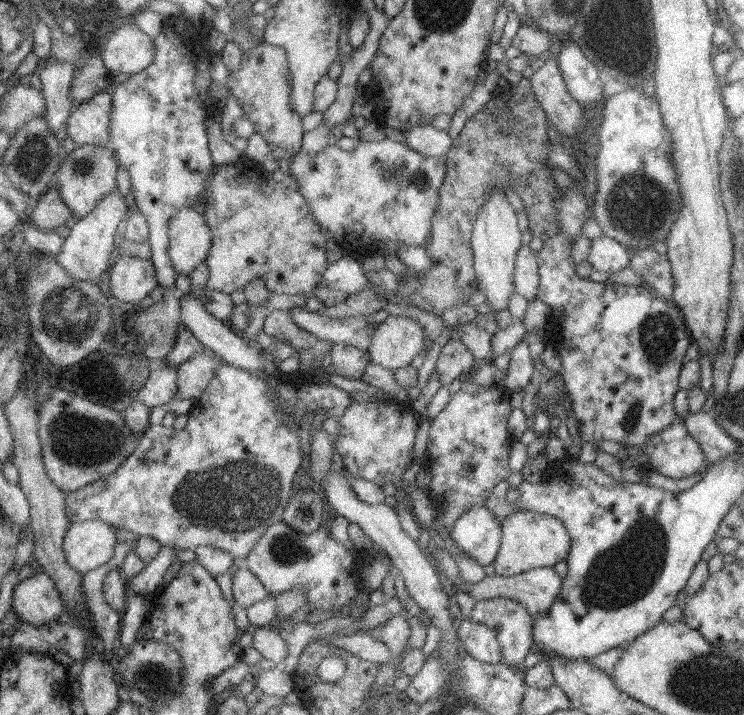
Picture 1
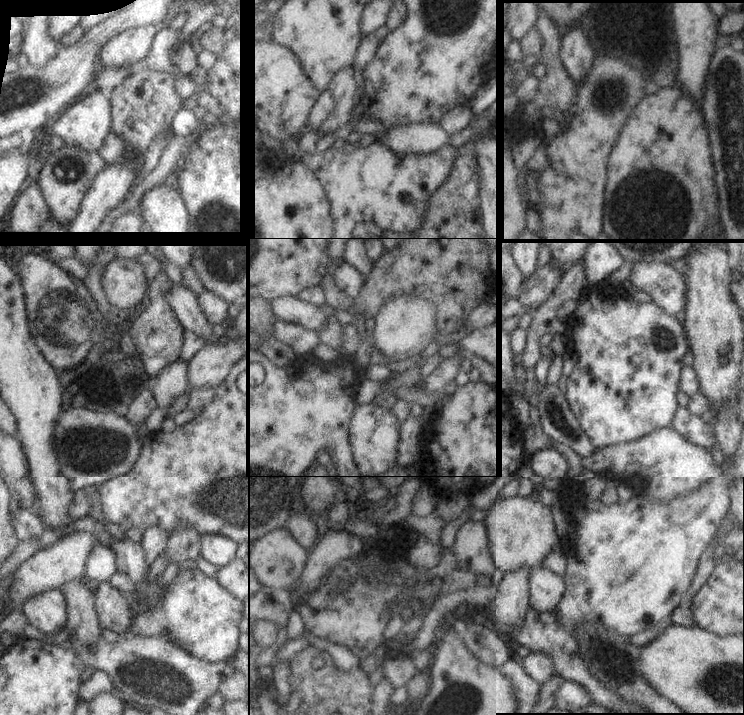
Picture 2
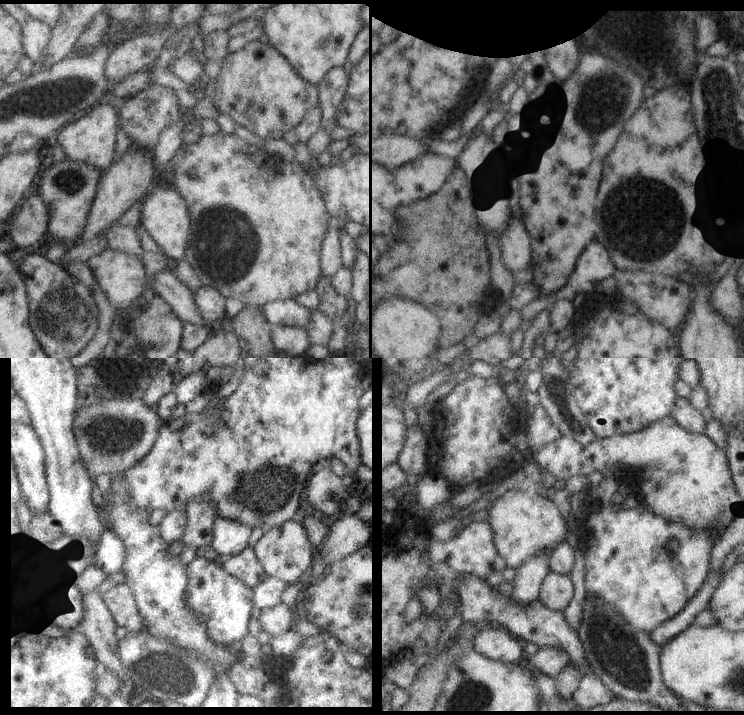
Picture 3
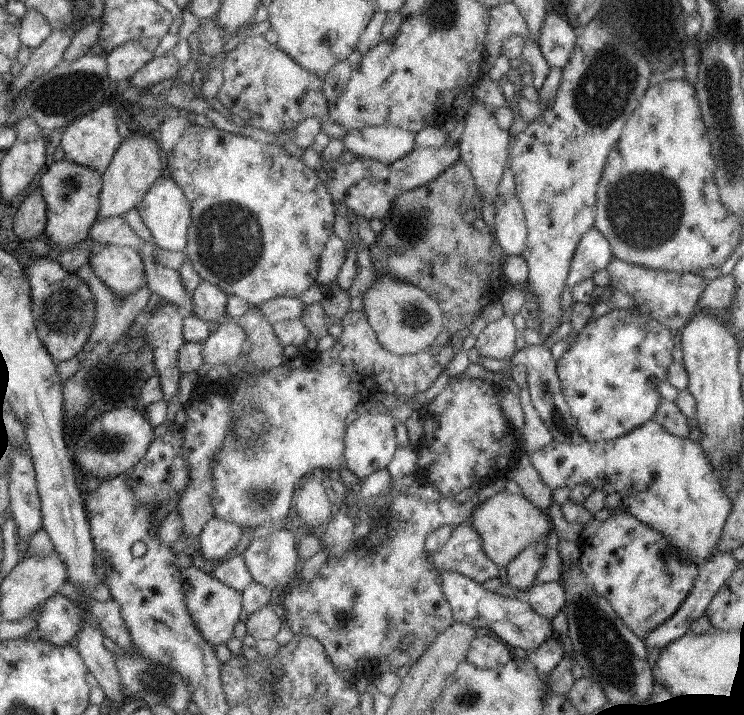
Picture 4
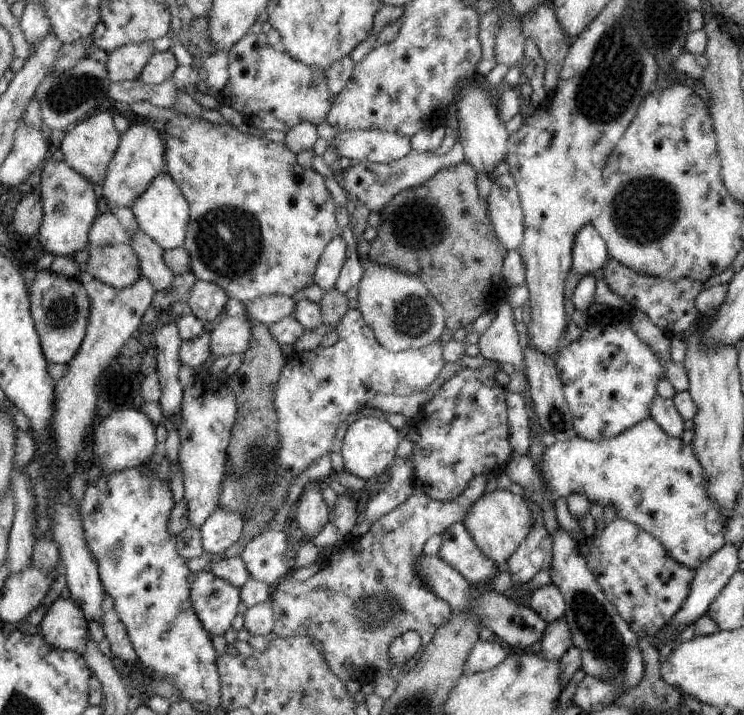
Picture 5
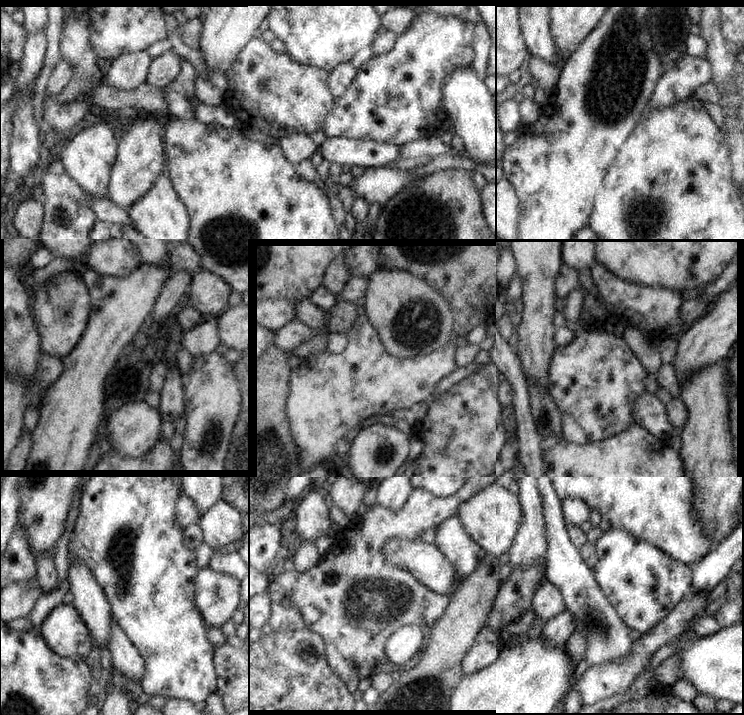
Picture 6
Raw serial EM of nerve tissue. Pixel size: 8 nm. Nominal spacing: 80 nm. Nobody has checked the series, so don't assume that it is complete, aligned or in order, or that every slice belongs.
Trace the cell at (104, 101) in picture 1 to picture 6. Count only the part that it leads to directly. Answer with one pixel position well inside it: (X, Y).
(90, 157)

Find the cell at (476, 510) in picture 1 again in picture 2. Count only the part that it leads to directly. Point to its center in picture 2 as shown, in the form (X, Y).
(471, 548)

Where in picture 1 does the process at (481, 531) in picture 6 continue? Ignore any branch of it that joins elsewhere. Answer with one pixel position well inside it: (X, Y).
(528, 540)

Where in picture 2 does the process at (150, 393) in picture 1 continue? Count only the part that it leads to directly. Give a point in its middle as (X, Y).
(175, 379)

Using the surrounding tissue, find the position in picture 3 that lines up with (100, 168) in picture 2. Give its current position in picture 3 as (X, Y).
(106, 178)

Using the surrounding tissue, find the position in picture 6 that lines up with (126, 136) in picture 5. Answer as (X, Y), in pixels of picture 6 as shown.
(127, 142)

